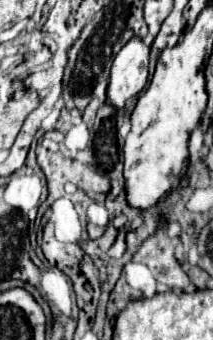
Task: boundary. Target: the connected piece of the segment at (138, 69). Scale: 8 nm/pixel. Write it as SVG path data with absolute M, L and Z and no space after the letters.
M133 36L113 60L107 100L117 108L125 108L147 84L149 78L149 46L143 38Z

